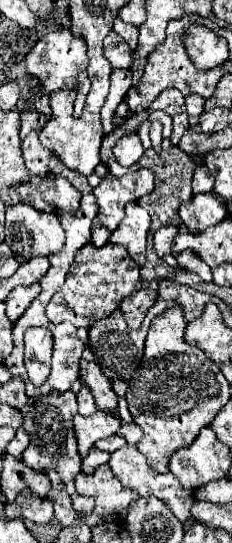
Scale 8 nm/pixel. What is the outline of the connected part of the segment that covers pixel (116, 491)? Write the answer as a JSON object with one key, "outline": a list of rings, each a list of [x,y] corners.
{"outline":[[[100,465],[92,474],[79,473],[75,478],[75,486],[79,494],[96,501],[94,511],[90,513],[90,527],[106,521],[124,524],[130,505],[138,499],[134,491],[128,491],[120,485],[108,465]]]}

